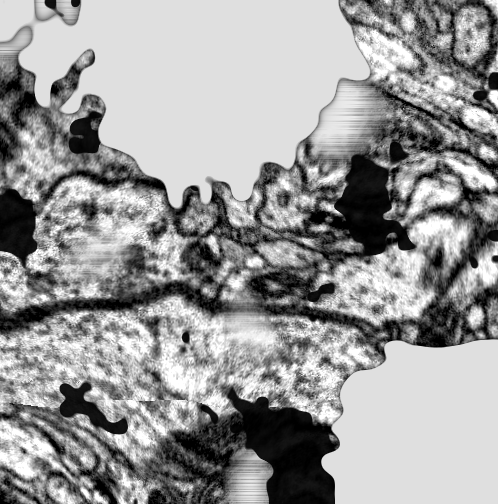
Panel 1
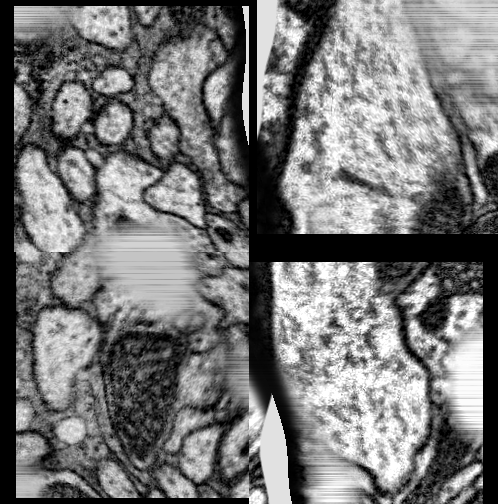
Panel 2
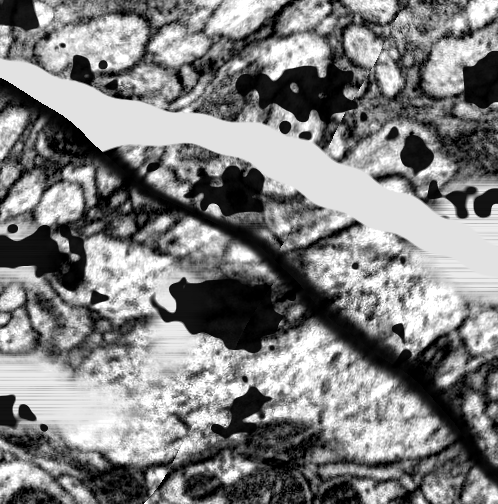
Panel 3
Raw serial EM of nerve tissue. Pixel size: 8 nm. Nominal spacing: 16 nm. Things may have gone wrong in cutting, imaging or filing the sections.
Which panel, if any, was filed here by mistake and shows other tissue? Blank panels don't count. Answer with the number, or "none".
none

